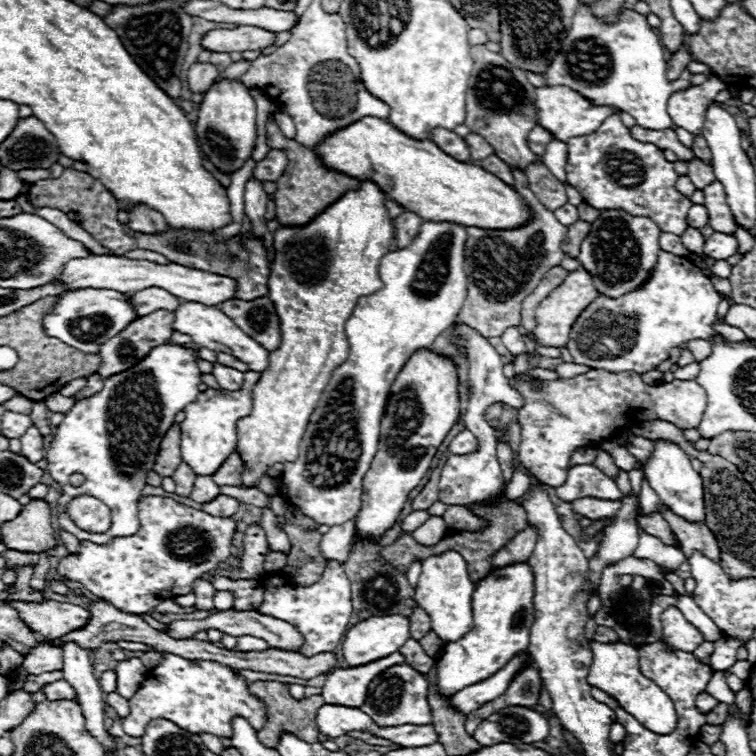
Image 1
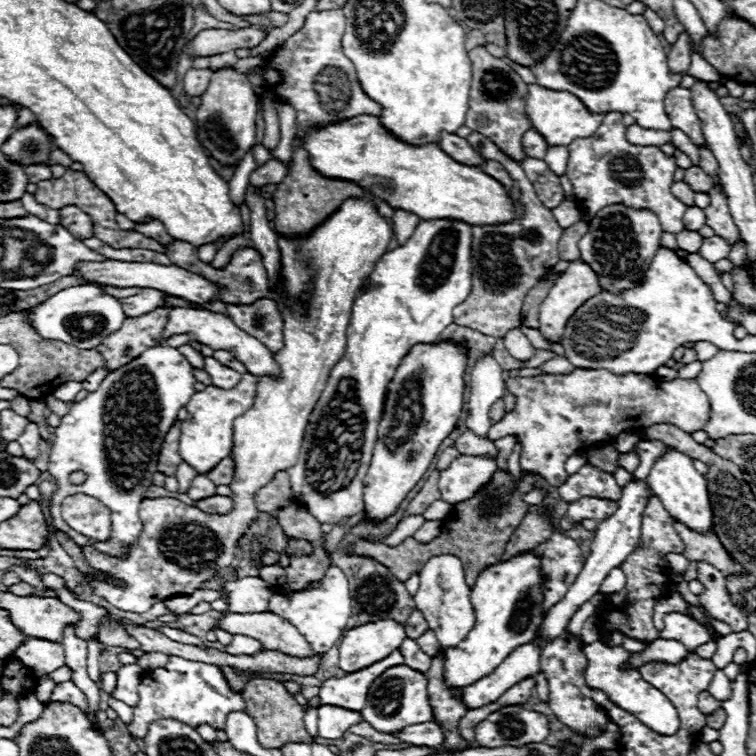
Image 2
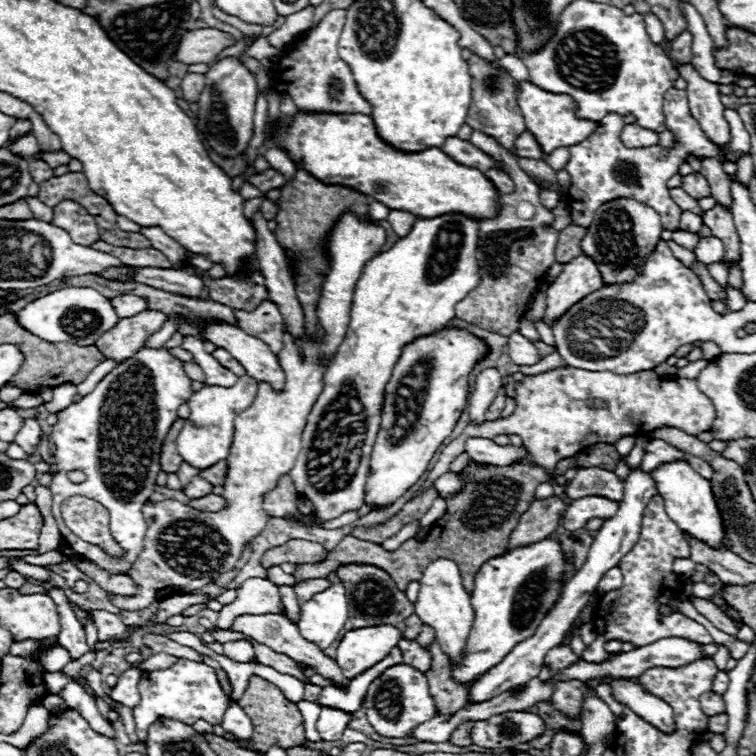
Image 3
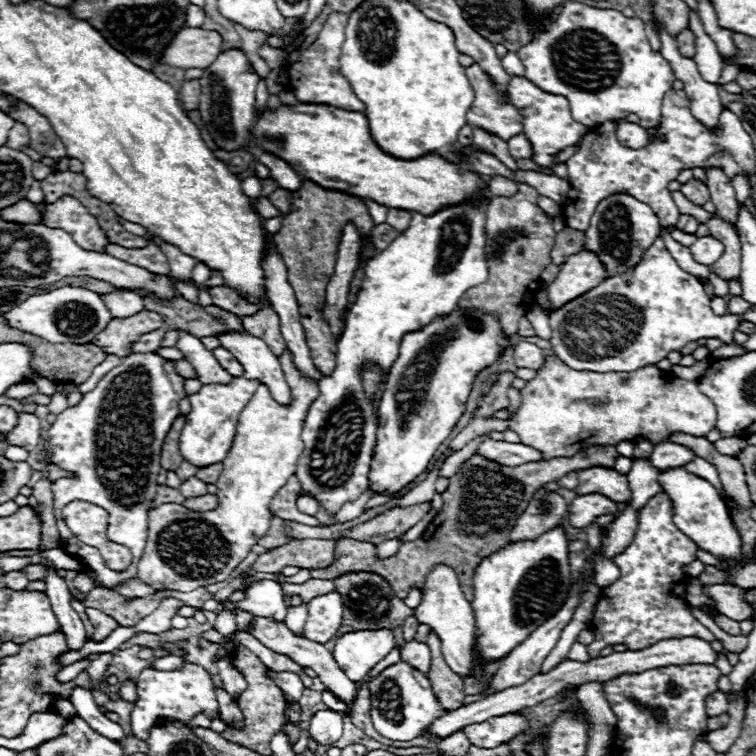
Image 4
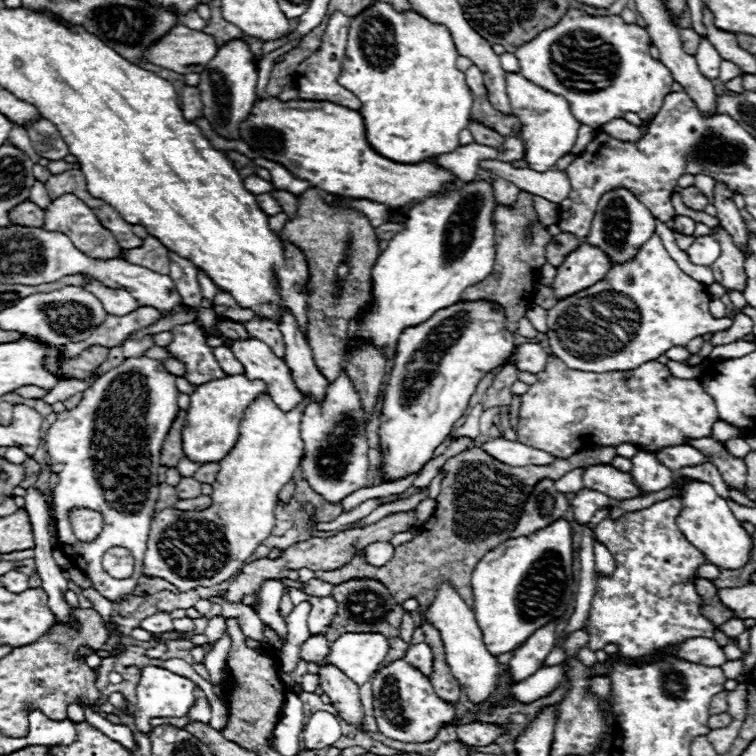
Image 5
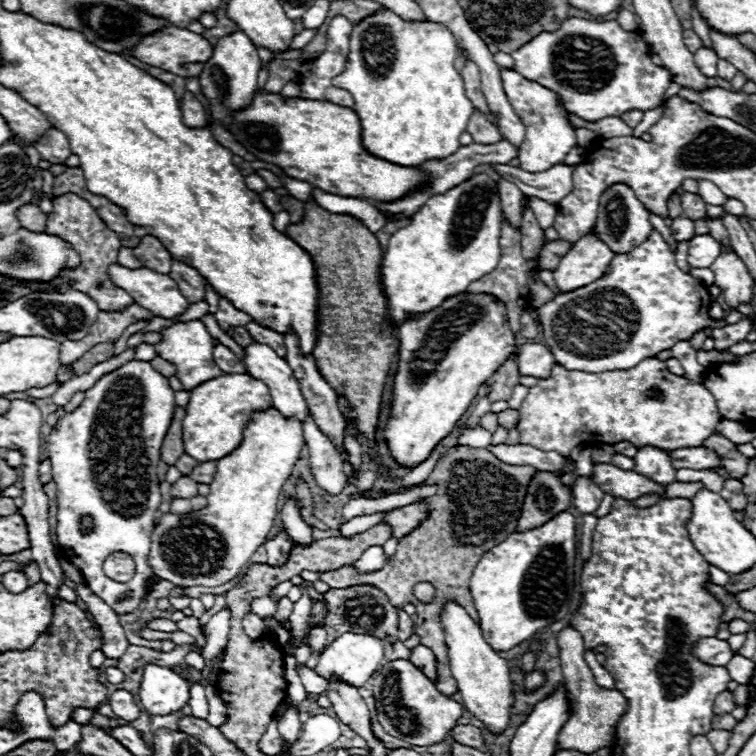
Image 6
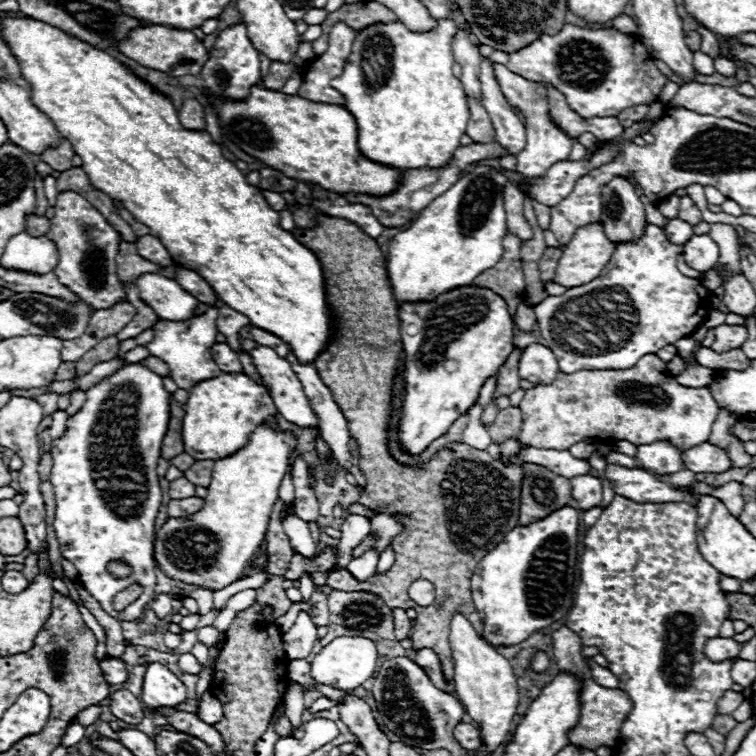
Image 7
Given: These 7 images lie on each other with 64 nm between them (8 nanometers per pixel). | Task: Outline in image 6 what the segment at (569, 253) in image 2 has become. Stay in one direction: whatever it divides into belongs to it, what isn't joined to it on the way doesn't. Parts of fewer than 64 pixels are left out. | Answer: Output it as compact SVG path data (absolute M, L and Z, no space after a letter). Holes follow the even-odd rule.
M562 240L548 242L548 244L542 248L538 268L540 268L540 270L556 270L560 258L568 252L568 248L570 248L570 242L562 242Z

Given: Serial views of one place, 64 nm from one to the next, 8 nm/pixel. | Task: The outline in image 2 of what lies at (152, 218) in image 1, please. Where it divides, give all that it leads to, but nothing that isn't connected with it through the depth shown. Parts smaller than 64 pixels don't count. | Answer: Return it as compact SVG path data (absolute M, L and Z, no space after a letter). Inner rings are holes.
M150 220L150 222L146 222L146 224L136 224L134 230L140 232L140 234L144 234L144 236L148 236L148 238L152 238L152 240L156 240L156 242L160 242L160 244L164 244L164 246L172 244L170 234L166 232L164 224L158 222L158 220Z

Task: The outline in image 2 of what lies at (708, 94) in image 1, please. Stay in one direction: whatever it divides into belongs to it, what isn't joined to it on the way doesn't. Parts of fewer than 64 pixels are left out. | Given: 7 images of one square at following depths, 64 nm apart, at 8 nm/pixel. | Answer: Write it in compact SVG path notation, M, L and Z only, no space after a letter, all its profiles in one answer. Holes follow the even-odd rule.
M672 88L666 94L664 108L666 108L666 116L670 118L672 128L678 128L684 134L688 134L688 138L696 146L708 146L700 130L700 118L694 114L688 88Z

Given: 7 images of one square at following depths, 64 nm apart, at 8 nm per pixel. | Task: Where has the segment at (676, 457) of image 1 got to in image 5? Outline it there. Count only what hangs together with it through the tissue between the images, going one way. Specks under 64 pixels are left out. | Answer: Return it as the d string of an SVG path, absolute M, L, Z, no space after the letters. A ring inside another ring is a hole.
M678 478L676 482L686 484L684 494L680 496L684 502L684 510L678 516L678 528L684 532L684 536L696 548L700 548L700 552L704 552L704 558L710 564L726 570L742 568L752 554L752 536L734 518L734 514L730 512L728 500L718 496L714 488L706 482L694 482L694 480L682 480L682 478Z

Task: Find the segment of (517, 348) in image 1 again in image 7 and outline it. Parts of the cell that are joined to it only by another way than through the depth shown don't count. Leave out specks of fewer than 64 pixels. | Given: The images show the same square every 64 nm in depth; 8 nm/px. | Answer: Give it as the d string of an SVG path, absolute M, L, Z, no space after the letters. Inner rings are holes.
M542 344L526 346L522 350L518 368L520 368L520 378L532 382L534 386L552 384L552 380L556 380L556 374L560 372L554 352Z

